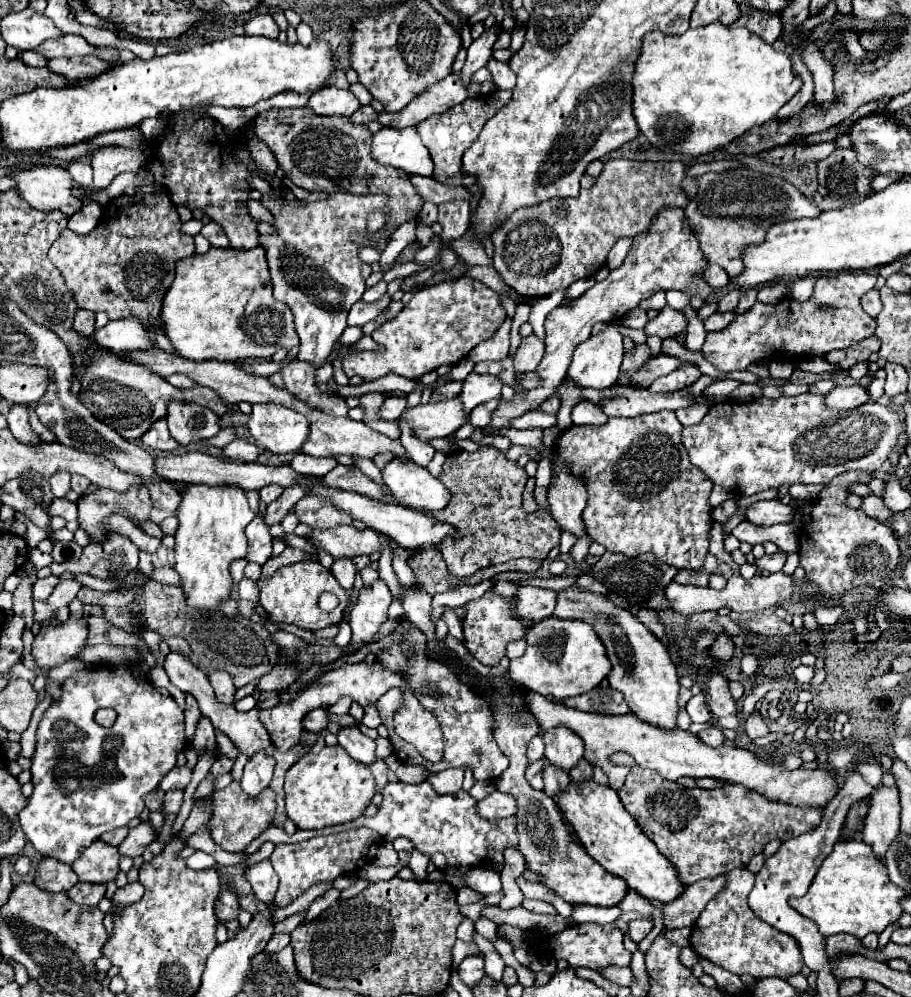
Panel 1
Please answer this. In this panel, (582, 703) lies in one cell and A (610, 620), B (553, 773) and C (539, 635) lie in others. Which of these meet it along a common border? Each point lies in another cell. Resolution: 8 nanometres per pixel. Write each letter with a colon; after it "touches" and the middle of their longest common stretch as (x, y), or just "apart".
A: touches (623, 696)
B: apart
C: touches (580, 694)

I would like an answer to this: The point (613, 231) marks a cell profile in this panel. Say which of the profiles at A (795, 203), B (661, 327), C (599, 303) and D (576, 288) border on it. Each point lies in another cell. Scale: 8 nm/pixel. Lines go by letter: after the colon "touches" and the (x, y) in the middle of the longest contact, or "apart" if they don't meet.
A: touches (719, 171)
B: apart
C: touches (656, 216)
D: touches (577, 280)

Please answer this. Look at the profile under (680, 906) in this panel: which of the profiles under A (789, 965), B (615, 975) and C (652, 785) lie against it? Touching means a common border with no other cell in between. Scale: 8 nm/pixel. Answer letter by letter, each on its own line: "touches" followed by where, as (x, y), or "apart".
A: touches (710, 900)
B: apart
C: touches (705, 878)

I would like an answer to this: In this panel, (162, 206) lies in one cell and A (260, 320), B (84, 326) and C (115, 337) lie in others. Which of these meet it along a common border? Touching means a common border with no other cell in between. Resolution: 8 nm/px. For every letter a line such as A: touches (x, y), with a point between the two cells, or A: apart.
A: touches (169, 287)
B: touches (87, 309)
C: touches (140, 323)

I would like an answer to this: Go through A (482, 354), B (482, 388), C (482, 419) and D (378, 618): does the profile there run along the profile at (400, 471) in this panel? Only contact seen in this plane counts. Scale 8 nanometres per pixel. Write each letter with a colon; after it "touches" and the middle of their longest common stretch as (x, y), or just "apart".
A: apart
B: apart
C: apart
D: apart

